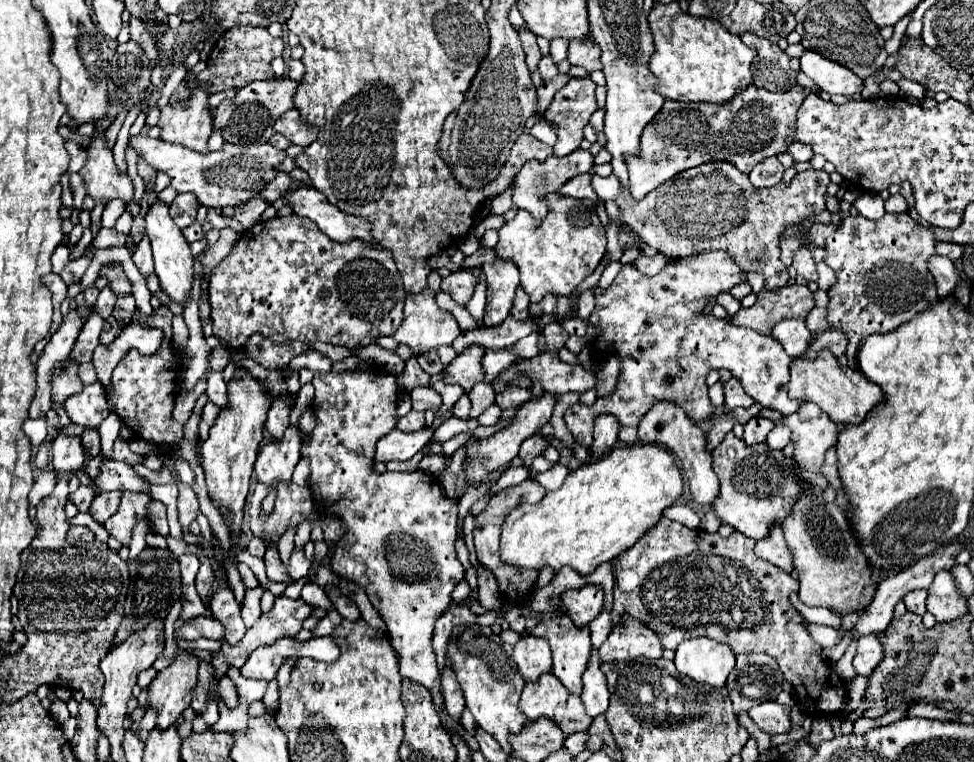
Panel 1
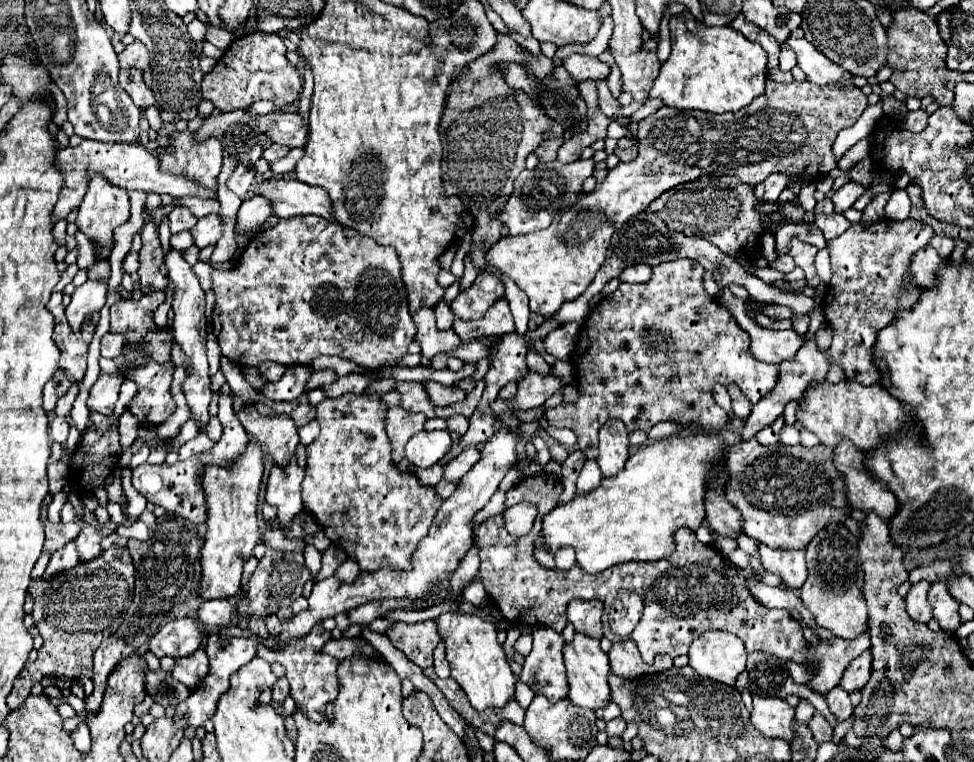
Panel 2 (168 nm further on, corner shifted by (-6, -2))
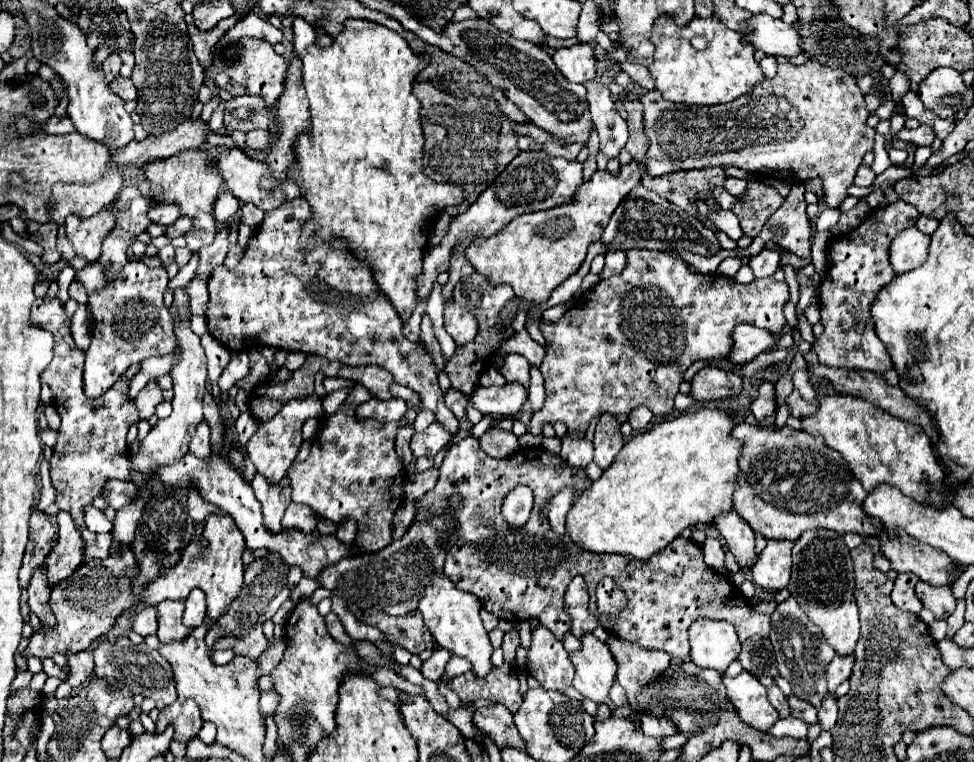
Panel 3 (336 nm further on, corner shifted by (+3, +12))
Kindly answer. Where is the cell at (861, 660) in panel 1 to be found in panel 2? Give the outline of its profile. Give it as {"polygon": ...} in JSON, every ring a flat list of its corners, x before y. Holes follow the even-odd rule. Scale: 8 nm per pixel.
{"polygon":[[871,650,863,652,861,656,857,656,849,666,847,670,843,672,843,678,839,682,839,686,847,692,853,692,853,690,861,690,869,676,871,676,871,662,873,662,873,656,871,656]]}

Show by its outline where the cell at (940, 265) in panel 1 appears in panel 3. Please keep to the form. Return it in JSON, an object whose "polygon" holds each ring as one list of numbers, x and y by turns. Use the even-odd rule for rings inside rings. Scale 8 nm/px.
{"polygon":[[916,226,906,228,896,234,890,244,890,264,896,274,904,274,906,270,914,270,928,256,930,236,920,232]]}

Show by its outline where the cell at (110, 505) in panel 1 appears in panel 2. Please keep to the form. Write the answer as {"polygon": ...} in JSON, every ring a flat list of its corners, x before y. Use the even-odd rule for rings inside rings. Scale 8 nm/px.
{"polygon":[[113,520,101,524,99,526,83,526,81,534,77,536,77,552,79,552,79,558,81,562,83,560,91,560,91,558,97,558,101,554,101,540,109,534,113,534,117,530,117,524]]}

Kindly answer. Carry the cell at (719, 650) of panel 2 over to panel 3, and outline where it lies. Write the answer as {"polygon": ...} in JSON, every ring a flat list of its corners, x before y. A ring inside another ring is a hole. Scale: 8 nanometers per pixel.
{"polygon":[[698,618,692,622,688,630,688,642,690,642,690,660,700,668,714,668,716,672,724,674,728,664,734,662,740,654,740,640,734,628,730,628,728,622,714,622]]}

